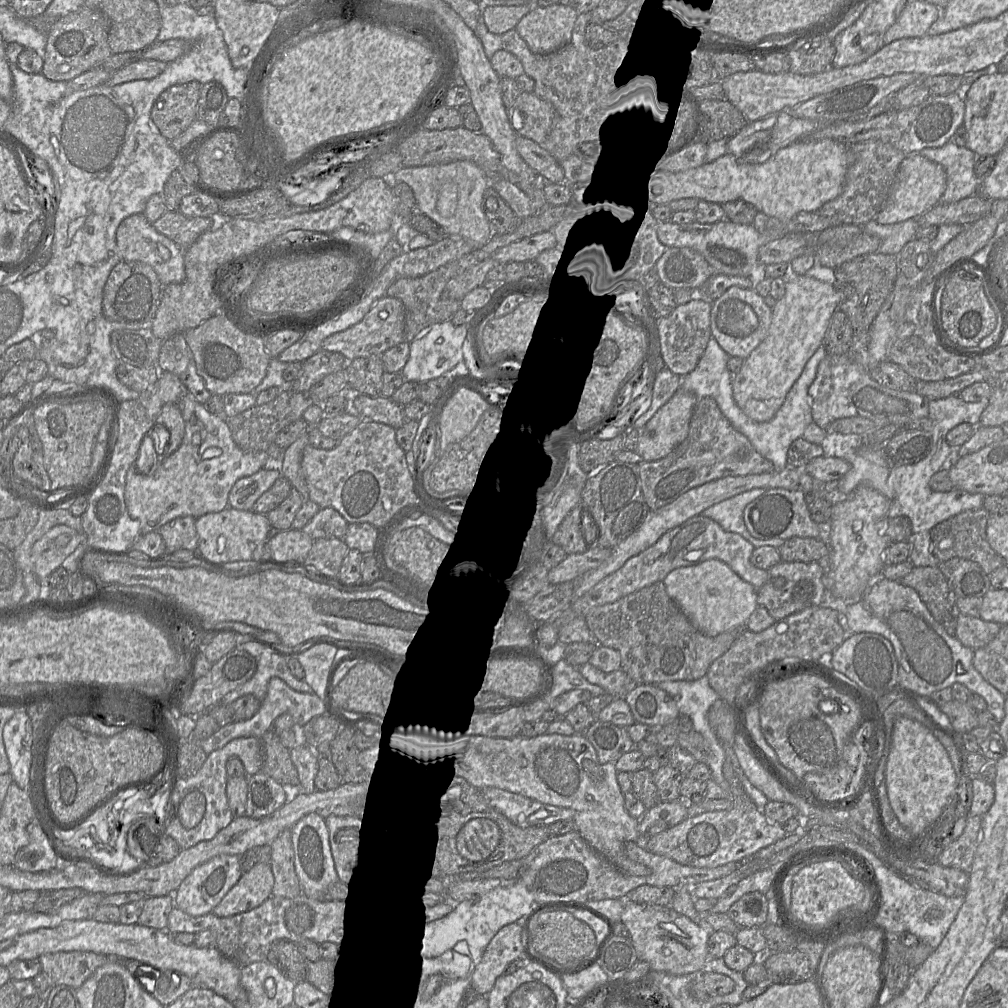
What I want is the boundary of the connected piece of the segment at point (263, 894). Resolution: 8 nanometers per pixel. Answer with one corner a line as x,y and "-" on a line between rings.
257,863
243,871
238,882
227,892
213,913
229,917
250,911
272,895
274,876
269,863

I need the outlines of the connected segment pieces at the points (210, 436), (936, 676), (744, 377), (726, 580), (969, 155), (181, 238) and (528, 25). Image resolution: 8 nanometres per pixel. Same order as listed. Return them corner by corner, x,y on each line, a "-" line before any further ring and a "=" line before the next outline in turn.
159,370
159,379
150,392
140,393
138,399
146,408
148,417
155,421
166,403
175,404
185,421
185,434
179,448
169,456
153,456
141,450
126,475
125,503
129,515
138,520
141,533
158,531
169,521
207,513
220,512
229,506
229,493
240,478
250,476
265,465
266,451
248,452
237,446
226,418
212,414
199,403
181,380
171,372
=
881,578
874,582
856,603
848,605
845,613
851,633
875,633
888,639
894,649
898,661
898,684
903,690
919,696
931,696
935,691
951,687
954,683
964,684
971,692
982,696
987,703
997,723
1005,716
1005,695
988,683
973,666
974,650
964,646
957,637
950,636
944,627
938,623
921,600
919,594
911,587
904,586
899,581
=
791,262
782,279
786,283
785,294
772,307
768,333
744,360
733,380
733,396
737,405
756,422
767,422
775,416
809,359
825,344
830,320
839,308
839,294
833,284
806,274
796,274
=
711,559
672,570
662,581
670,598
703,634
714,637
745,626
757,608
758,590
744,581
726,563
=
949,141
942,147
922,149
919,153
929,160
940,164
946,171
947,186
941,202
956,202
978,193
980,179
978,179
975,175
974,166
977,160
981,157
971,151
969,148
961,147
954,141
=
179,210
167,211
153,223
155,229
174,241
183,251
203,233
214,230
211,217
187,217
=
573,5
536,6
515,29
535,54
549,54
568,44
578,17

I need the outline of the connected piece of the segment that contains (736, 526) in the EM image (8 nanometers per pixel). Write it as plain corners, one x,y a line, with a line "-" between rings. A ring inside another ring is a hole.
763,488
745,491
705,509
701,515
716,521
725,531
741,535
755,548
771,546
778,549
784,544
784,540
778,538
760,540
753,537
743,518
745,507
762,496
765,491

